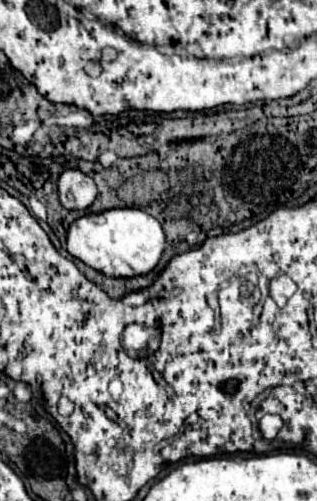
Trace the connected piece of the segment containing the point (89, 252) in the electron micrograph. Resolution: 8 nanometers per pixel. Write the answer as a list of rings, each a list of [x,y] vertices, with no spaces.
[[[114,208],[102,214],[82,216],[72,222],[66,238],[66,250],[74,258],[106,276],[116,278],[132,278],[152,272],[160,262],[166,246],[168,244],[162,224],[154,216],[138,208]]]

